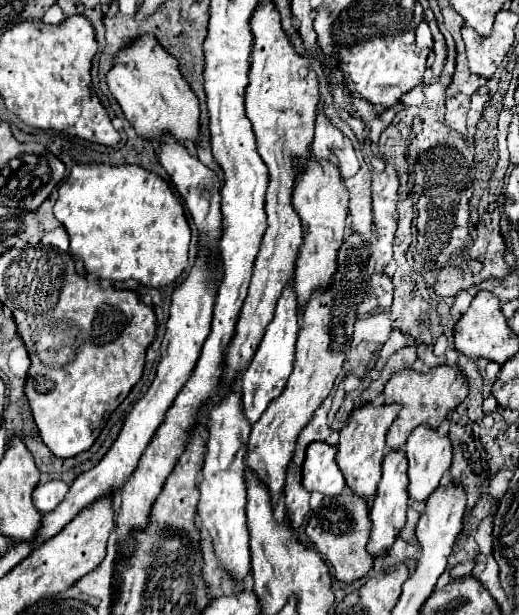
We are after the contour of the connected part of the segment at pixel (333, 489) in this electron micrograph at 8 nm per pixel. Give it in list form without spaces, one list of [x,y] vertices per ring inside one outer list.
[[[312,442],[306,450],[302,466],[302,486],[308,492],[320,492],[324,496],[338,496],[346,482],[336,466],[336,446],[326,442]]]

